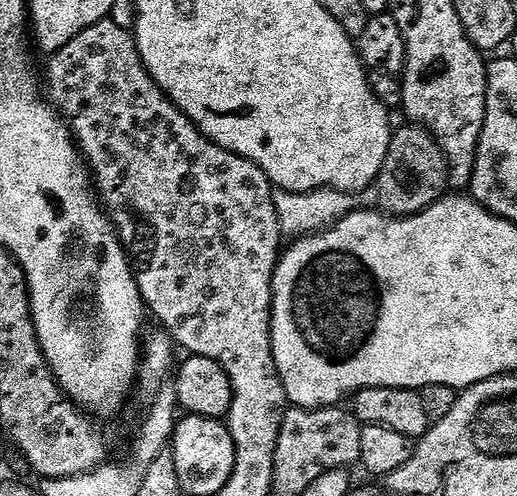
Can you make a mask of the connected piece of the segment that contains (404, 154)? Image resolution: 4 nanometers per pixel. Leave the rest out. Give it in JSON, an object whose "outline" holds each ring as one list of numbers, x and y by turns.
{"outline":[[424,127,398,128,391,139,391,147,387,151,387,159,383,159,383,167,379,171,375,188,380,212,391,217,414,217,427,207,431,207,446,196,449,185,449,163,445,160,445,152,433,138,433,134]]}

